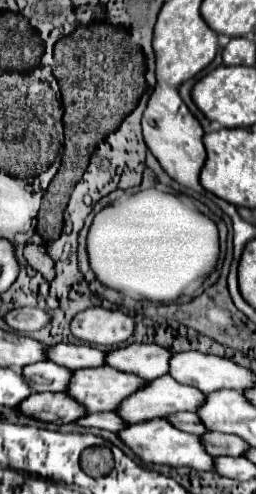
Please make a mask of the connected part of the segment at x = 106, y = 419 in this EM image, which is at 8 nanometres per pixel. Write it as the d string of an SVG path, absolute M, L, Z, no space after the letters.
M114 412L86 414L86 416L78 418L76 424L84 426L84 428L102 428L102 430L110 430L110 432L118 432L124 426L122 418L118 418L118 414L114 414Z

